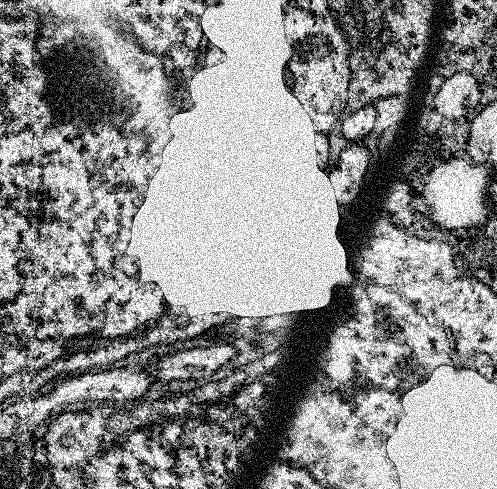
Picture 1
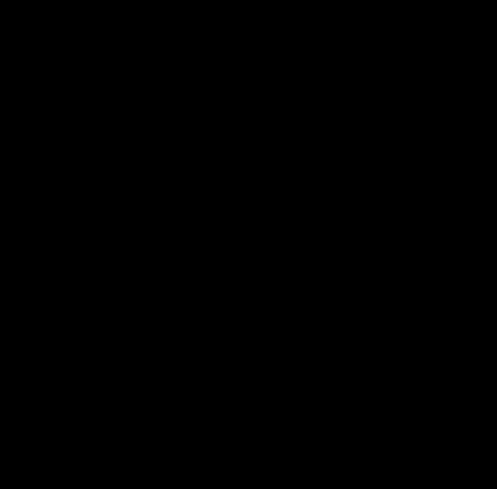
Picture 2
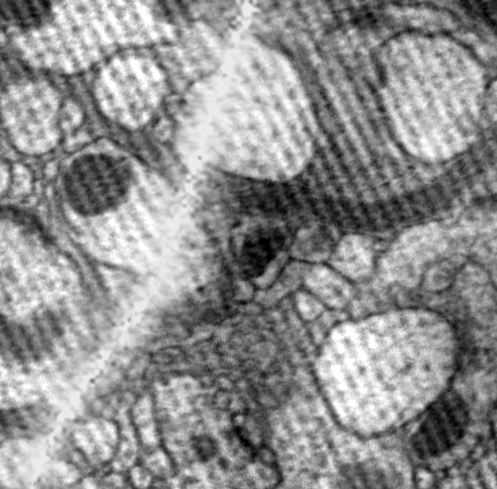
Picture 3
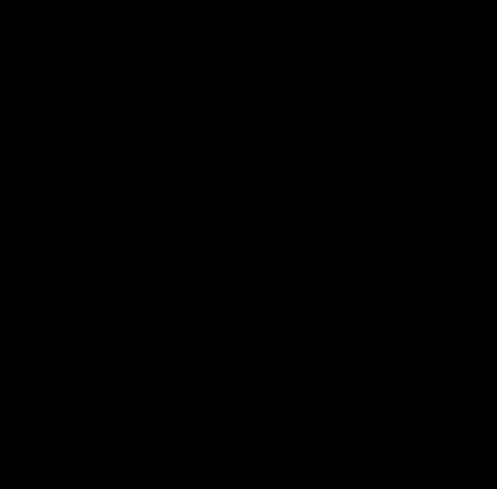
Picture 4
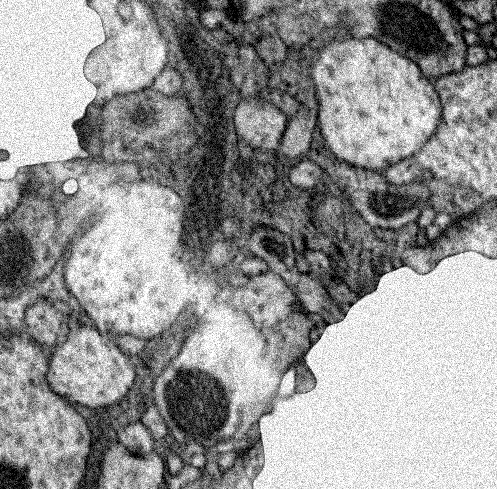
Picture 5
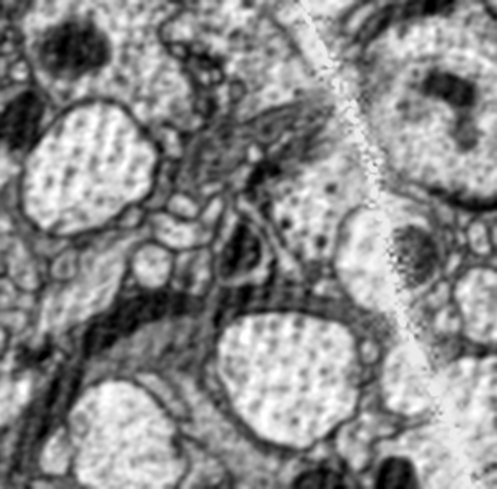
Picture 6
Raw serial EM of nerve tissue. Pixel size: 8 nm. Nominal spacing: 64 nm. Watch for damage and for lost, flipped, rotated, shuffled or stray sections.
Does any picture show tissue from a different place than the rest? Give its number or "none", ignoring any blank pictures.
1

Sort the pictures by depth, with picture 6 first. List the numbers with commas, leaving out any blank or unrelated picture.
6, 3, 5

